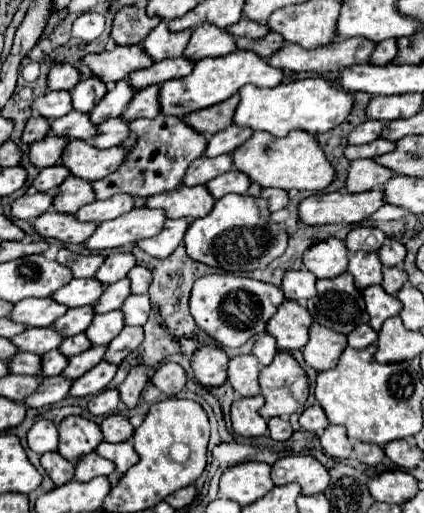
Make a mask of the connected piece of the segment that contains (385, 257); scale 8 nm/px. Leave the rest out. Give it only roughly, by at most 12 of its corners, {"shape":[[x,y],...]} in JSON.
{"shape":[[388,240],[378,250],[384,266],[400,266],[406,248]]}

